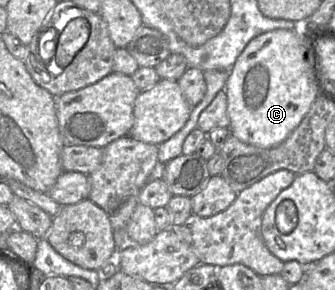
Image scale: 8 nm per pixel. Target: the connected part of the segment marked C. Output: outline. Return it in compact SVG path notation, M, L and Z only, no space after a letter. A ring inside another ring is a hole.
M275 29L254 37L228 72L225 92L230 134L261 148L282 143L300 124L319 95L311 64L305 57L304 33Z

